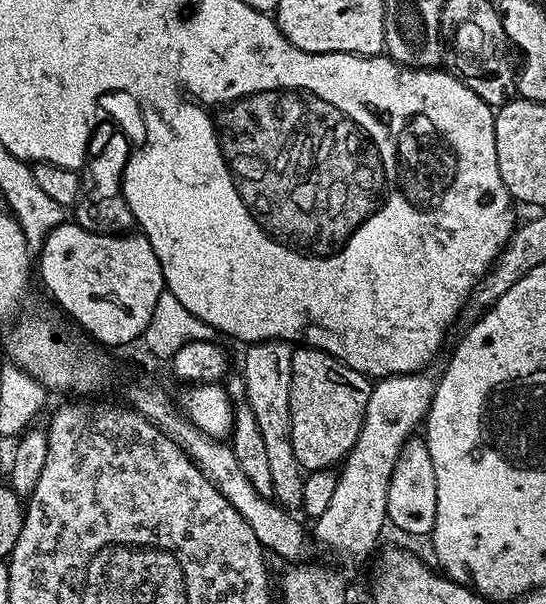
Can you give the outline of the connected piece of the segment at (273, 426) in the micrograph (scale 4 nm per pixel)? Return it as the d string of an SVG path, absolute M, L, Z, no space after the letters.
M259 340L256 344L249 344L244 352L244 399L247 400L250 410L254 412L254 419L258 422L258 431L266 445L266 455L270 462L270 475L274 478L272 483L272 496L277 505L288 510L299 509L302 505L302 490L304 489L304 476L300 463L294 458L294 446L290 442L290 378L292 377L293 345L286 340Z

